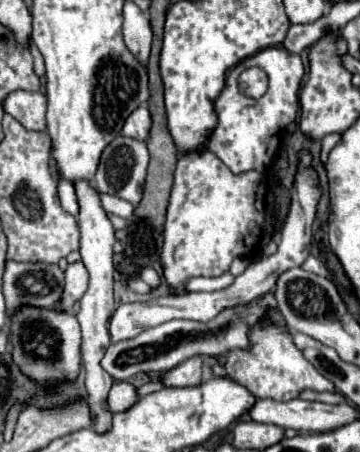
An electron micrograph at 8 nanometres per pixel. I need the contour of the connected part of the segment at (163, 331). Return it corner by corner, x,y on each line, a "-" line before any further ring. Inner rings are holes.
264,294
260,302
252,306
236,306
226,308
222,314
218,314
210,322
190,322
190,320
170,320
160,326
148,328
140,332
136,338
122,340
116,344
110,344
104,358
102,368
112,376
112,380
128,380
130,376
138,372
150,372
150,370
172,370
174,366
182,364
184,360
202,354
202,356
222,356
232,348
246,348
248,346
248,330
256,322
260,322
268,308
276,308
274,294

